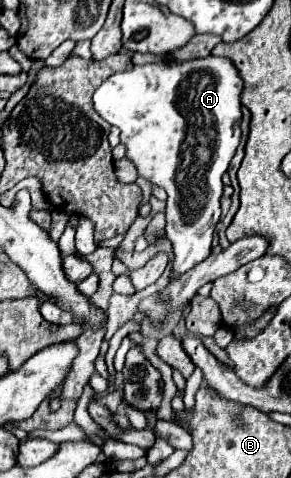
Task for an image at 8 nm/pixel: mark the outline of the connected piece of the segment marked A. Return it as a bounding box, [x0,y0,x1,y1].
[93,57,241,281]

